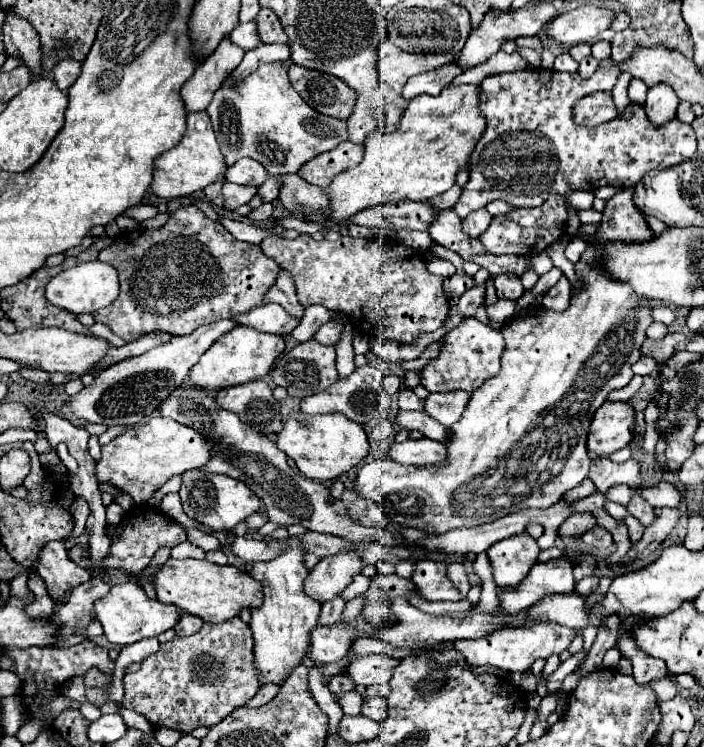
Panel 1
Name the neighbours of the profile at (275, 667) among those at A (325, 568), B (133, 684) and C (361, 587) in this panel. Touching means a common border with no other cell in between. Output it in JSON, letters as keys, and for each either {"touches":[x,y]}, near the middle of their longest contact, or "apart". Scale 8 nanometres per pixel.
{"A":{"touches":[306,592]},"B":{"touches":[253,655]},"C":"apart"}

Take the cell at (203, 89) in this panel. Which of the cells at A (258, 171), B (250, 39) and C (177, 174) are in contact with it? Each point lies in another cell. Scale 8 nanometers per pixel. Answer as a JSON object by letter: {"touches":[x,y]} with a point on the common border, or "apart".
{"A":"apart","B":{"touches":[236,44]},"C":{"touches":[196,111]}}

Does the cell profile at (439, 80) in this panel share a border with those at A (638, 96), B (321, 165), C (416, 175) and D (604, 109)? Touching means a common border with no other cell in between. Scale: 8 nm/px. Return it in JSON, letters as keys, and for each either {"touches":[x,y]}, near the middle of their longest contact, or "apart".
{"A":"apart","B":"apart","C":{"touches":[428,94]},"D":"apart"}

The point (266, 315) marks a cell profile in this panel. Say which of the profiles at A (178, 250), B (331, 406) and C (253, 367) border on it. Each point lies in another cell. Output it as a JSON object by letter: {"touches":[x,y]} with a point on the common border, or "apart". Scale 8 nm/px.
{"A":{"touches":[247,311]},"B":"apart","C":{"touches":[260,330]}}

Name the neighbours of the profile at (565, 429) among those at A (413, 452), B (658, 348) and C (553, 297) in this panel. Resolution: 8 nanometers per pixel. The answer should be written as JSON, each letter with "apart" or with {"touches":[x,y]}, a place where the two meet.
{"A":{"touches":[418,464]},"B":{"touches":[641,345]},"C":{"touches":[558,310]}}

